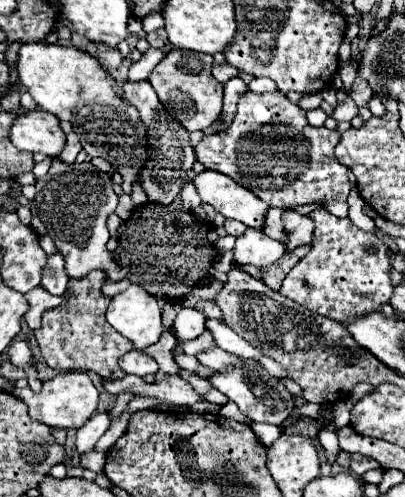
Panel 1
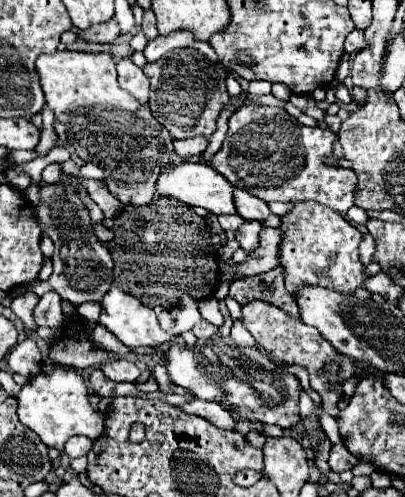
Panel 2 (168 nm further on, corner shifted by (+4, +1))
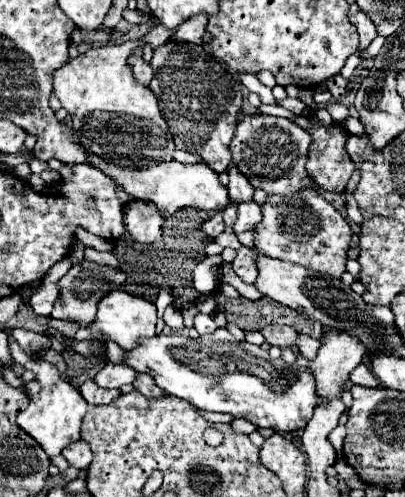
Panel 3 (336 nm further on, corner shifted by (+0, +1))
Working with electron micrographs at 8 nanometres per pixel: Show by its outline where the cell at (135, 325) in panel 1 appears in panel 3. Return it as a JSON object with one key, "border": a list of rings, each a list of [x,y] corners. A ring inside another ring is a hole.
{"border":[[[124,290],[108,292],[98,304],[98,316],[90,328],[80,328],[71,339],[92,340],[92,338],[110,338],[124,350],[136,346],[138,338],[152,338],[156,334],[156,306],[144,298],[132,296]]]}

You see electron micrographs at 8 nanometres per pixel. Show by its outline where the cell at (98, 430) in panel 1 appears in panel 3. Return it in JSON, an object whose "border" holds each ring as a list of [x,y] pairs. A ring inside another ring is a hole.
{"border":[[[80,440],[80,442],[72,442],[64,452],[62,456],[66,458],[66,462],[74,468],[88,468],[90,466],[90,460],[92,460],[92,452],[90,452],[90,446],[88,442]]]}

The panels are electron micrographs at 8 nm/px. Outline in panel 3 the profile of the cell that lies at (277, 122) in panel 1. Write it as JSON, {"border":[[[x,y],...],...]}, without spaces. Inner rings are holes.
{"border":[[[246,116],[238,128],[236,136],[230,142],[232,164],[250,180],[254,188],[264,190],[266,194],[294,194],[302,188],[314,188],[312,178],[306,172],[308,148],[312,138],[308,132],[288,118],[274,116]]]}

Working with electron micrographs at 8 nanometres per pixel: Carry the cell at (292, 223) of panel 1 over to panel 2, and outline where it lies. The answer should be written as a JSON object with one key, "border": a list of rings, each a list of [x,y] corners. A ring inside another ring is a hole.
{"border":[[[262,228],[260,232],[260,246],[242,266],[244,276],[254,276],[268,272],[270,268],[278,266],[280,262],[280,228]]]}

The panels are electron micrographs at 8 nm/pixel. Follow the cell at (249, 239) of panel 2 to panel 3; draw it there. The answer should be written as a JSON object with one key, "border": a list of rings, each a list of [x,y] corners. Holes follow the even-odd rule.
{"border":[[[240,202],[234,232],[240,234],[246,230],[254,230],[254,226],[260,222],[260,218],[262,218],[262,208],[256,202]]]}

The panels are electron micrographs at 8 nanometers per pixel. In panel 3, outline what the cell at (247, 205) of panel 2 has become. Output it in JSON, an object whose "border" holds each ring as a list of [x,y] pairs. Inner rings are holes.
{"border":[[[230,166],[228,170],[228,176],[230,176],[230,182],[228,182],[228,196],[234,204],[238,202],[250,202],[252,200],[252,184],[240,174],[240,170],[236,170],[236,166]]]}

